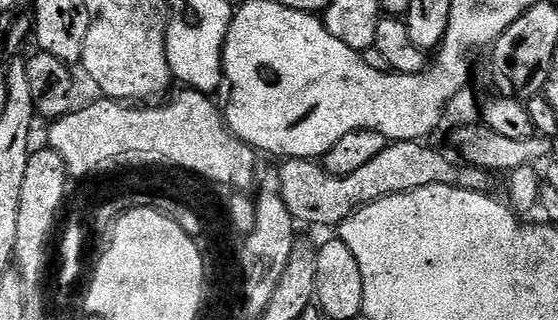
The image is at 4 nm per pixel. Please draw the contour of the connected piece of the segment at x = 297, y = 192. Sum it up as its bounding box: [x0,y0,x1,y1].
[277,141,489,229]

